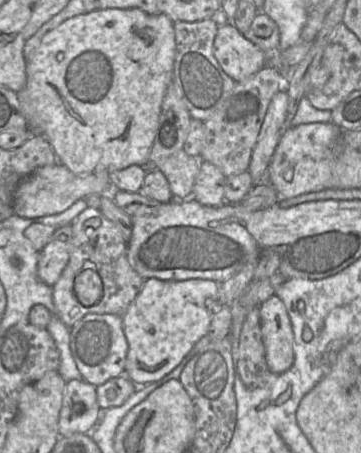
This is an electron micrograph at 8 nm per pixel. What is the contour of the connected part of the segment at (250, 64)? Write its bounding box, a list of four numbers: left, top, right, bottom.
[213,21,267,83]

